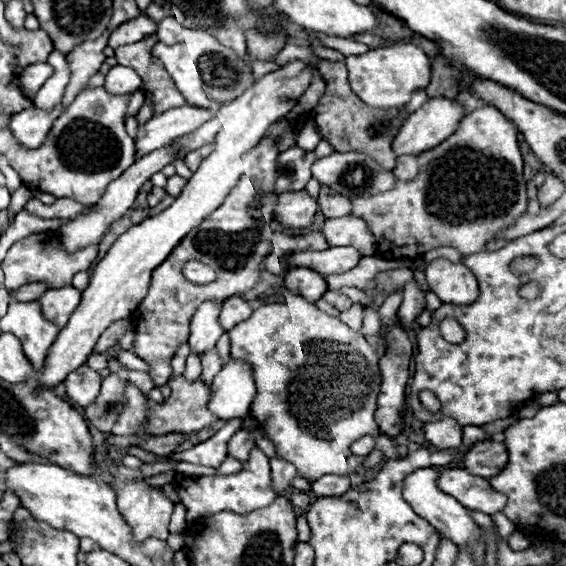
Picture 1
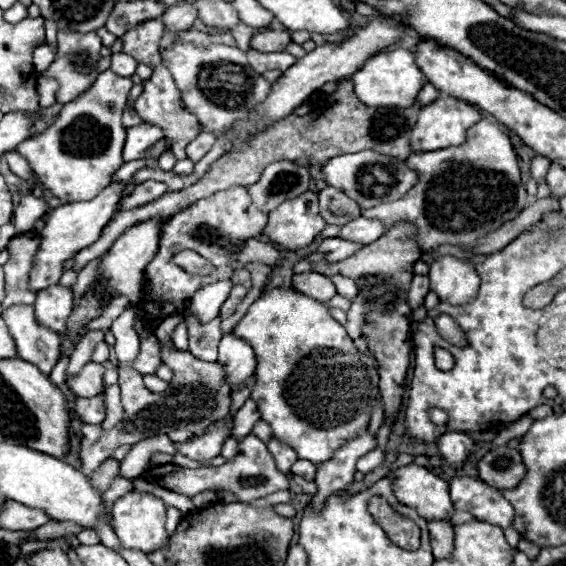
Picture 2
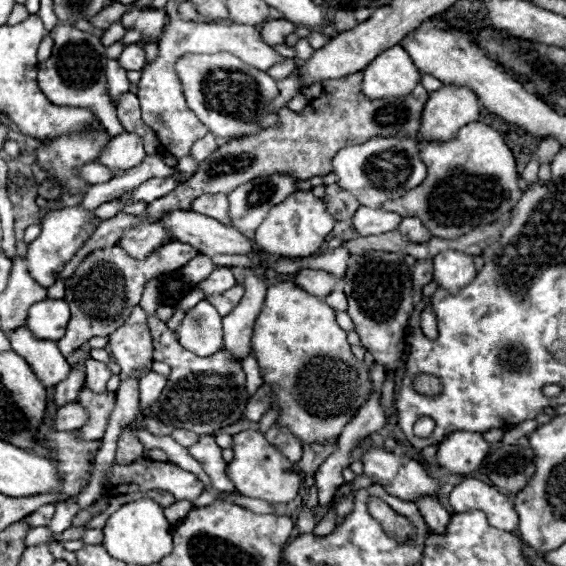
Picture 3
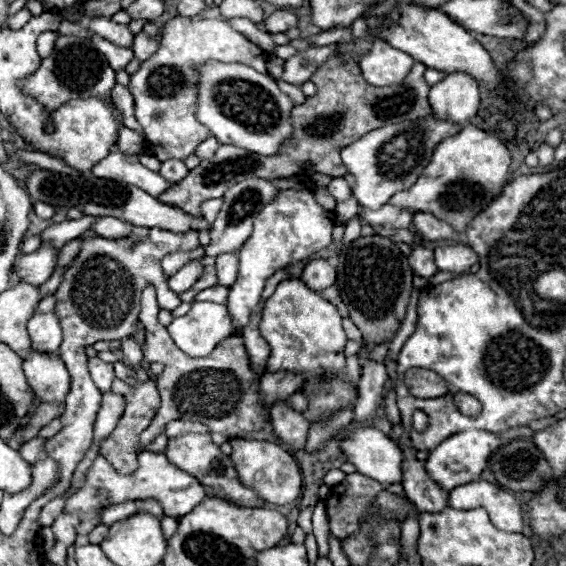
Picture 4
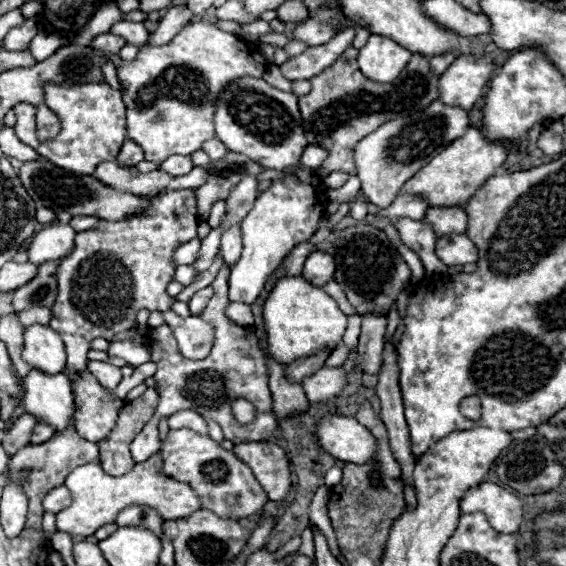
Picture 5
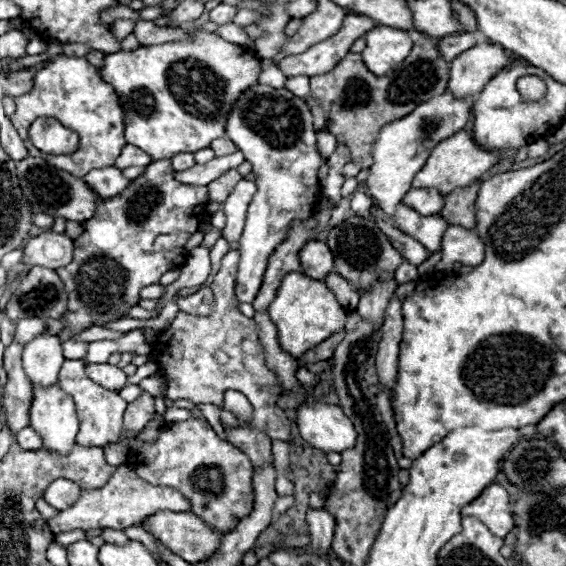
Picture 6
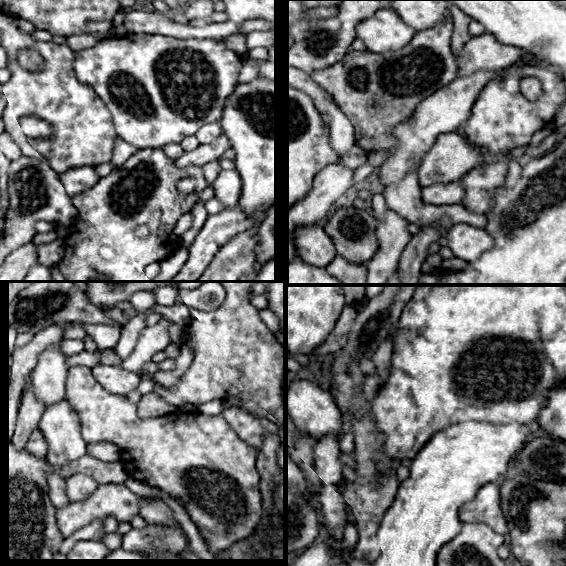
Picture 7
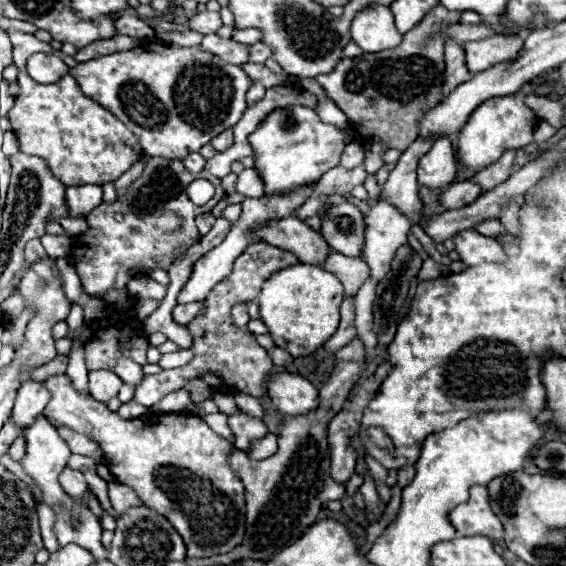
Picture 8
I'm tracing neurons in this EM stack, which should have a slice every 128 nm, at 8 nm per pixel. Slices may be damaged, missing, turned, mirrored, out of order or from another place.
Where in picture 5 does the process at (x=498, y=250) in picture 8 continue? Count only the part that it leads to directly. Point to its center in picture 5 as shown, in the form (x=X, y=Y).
(x=455, y=250)

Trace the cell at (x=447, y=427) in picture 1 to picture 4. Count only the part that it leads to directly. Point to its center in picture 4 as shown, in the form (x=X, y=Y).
(x=460, y=460)

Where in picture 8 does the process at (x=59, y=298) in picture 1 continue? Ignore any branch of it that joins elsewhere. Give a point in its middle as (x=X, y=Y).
(x=31, y=399)

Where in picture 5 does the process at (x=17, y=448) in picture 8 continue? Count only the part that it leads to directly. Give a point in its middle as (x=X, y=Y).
(x=42, y=433)

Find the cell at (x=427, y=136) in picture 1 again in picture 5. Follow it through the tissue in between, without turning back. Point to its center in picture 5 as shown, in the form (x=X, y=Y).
(x=461, y=86)

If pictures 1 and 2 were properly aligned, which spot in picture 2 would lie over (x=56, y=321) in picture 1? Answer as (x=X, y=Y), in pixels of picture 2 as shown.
(x=53, y=313)

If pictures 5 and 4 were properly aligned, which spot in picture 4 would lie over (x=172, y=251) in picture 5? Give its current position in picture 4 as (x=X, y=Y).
(x=172, y=251)

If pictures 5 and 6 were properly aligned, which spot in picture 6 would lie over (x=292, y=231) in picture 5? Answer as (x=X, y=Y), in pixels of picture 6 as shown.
(x=292, y=231)

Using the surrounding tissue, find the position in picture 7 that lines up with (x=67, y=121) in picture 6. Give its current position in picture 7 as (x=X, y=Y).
(x=53, y=112)

